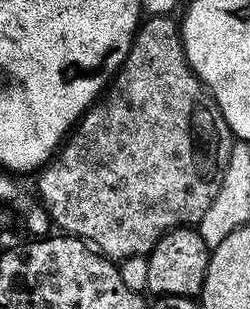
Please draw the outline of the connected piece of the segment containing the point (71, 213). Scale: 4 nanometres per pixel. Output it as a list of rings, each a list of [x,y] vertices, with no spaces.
[[[148,16],[141,21],[136,31],[136,39],[132,41],[132,47],[126,60],[112,75],[106,89],[85,110],[80,121],[65,137],[56,153],[40,167],[35,175],[35,178],[37,177],[37,192],[35,191],[35,193],[38,195],[38,202],[42,210],[44,206],[45,212],[52,217],[57,231],[73,234],[76,238],[83,238],[85,242],[99,250],[105,258],[123,260],[136,255],[147,256],[154,248],[154,244],[158,244],[158,240],[168,230],[177,230],[179,226],[195,227],[203,220],[207,209],[210,208],[210,204],[213,204],[214,198],[218,194],[219,185],[222,184],[224,173],[227,170],[226,155],[230,152],[233,141],[234,135],[226,124],[225,117],[222,116],[216,101],[213,100],[212,94],[204,86],[200,77],[188,67],[188,61],[184,59],[184,45],[180,42],[177,19],[172,16]]]

